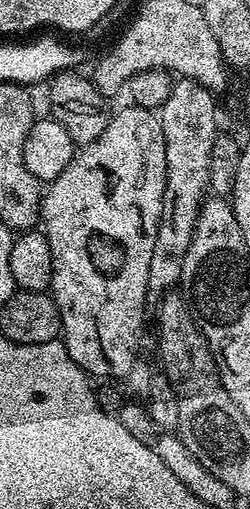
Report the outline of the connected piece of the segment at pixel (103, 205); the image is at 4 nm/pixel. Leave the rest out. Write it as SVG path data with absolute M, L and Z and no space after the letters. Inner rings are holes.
M127 108L109 116L106 131L102 131L102 135L94 139L94 143L83 146L73 156L66 171L62 171L62 175L58 175L58 179L47 186L42 197L42 231L50 243L52 256L50 296L60 312L62 344L68 349L72 361L93 378L100 377L96 379L124 377L136 361L136 348L140 345L140 332L144 329L144 301L149 300L150 255L154 255L154 239L158 235L158 223L162 219L162 195L166 191L166 139L162 135L159 116L150 109Z

